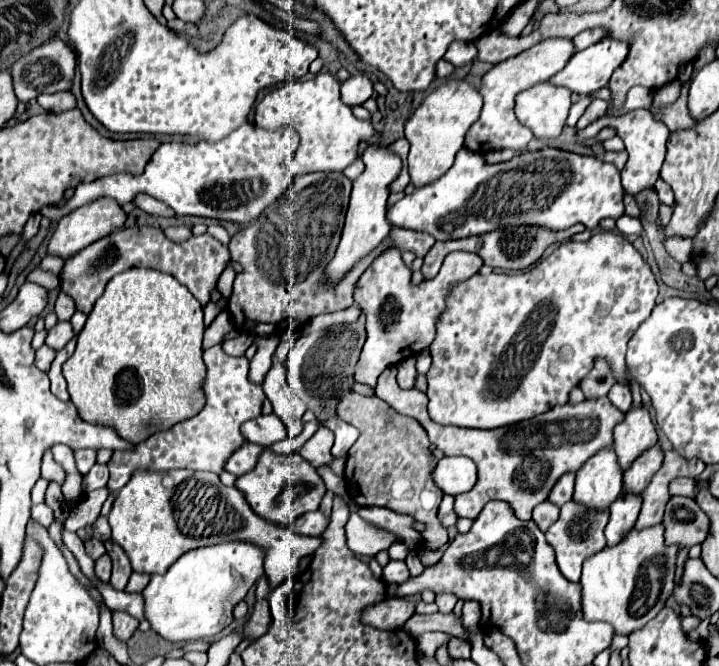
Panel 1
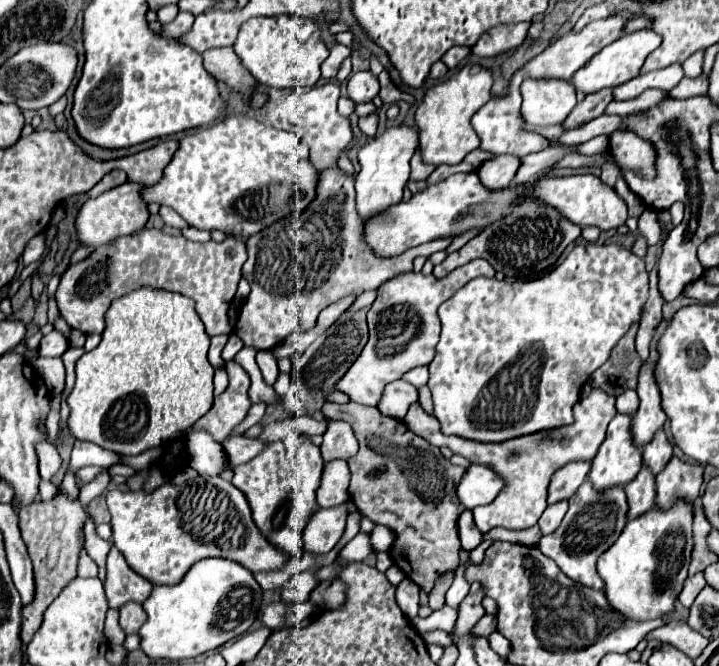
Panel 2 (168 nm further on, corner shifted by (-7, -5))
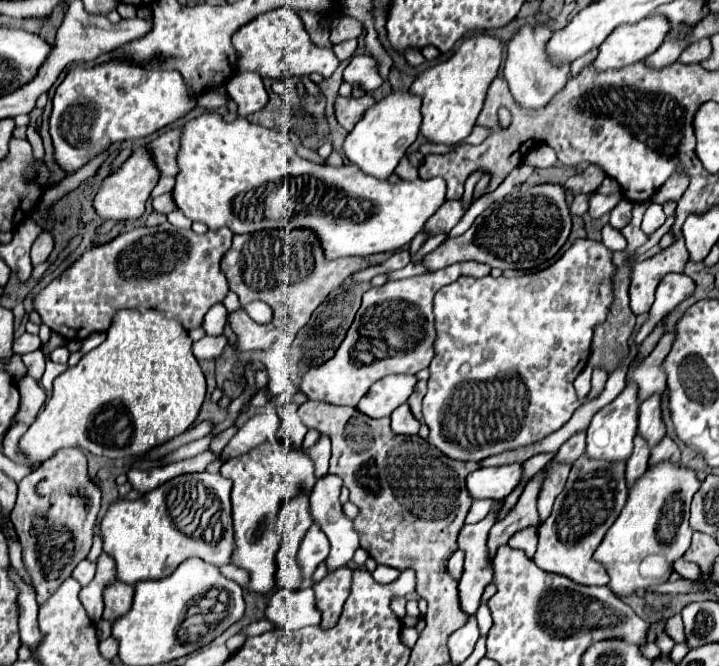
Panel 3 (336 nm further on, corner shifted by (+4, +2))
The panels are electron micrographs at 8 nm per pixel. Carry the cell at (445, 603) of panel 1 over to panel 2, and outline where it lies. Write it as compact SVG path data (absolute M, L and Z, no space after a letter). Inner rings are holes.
M461 562L461 566L459 566L459 568L457 568L457 572L455 572L453 584L451 584L451 588L447 590L447 606L451 606L451 608L459 608L461 600L469 594L471 584L469 584L469 582L467 582L467 578L465 578L467 564L469 564L469 562Z

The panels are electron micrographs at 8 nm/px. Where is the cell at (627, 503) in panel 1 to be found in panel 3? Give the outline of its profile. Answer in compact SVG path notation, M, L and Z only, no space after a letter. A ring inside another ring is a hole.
M636 435L634 451L632 451L630 459L626 461L626 485L628 487L632 487L648 471L648 457L650 457L648 445L644 443L644 439L640 439Z

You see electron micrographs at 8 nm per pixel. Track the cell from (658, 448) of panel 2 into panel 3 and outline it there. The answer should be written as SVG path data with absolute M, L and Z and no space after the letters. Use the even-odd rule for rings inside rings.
M660 395L650 397L650 401L644 401L640 405L638 415L638 435L648 443L648 447L654 447L662 441L666 429L660 417Z

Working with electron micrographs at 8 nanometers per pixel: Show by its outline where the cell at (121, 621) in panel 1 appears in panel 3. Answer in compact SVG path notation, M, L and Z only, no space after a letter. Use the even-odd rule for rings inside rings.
M116 581L104 591L104 619L114 623L122 615L126 615L134 601L134 585Z

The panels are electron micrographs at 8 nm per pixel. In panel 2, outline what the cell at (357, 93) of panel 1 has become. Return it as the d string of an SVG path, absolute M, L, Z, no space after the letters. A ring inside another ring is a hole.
M357 72L347 82L347 94L353 102L371 102L379 94L379 80L371 72Z

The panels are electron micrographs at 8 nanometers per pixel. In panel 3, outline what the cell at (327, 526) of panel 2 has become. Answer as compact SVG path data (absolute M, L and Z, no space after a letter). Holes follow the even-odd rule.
M312 523L312 527L306 531L298 549L298 567L302 571L300 589L312 587L312 575L316 567L328 557L328 551L330 551L328 537L324 535L318 523Z

